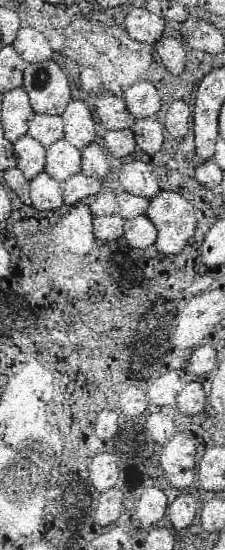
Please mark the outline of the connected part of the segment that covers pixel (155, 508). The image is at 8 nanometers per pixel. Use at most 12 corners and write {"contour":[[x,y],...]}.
{"contour":[[162,488],[142,492],[136,518],[142,526],[158,524],[168,508]]}

